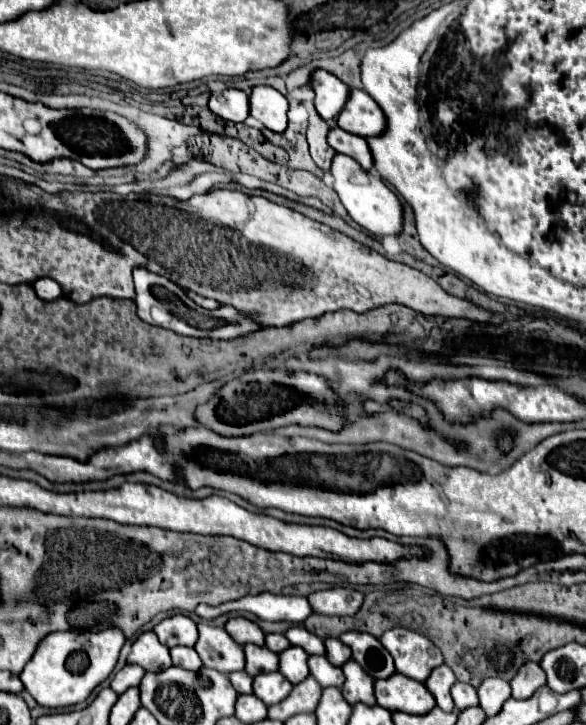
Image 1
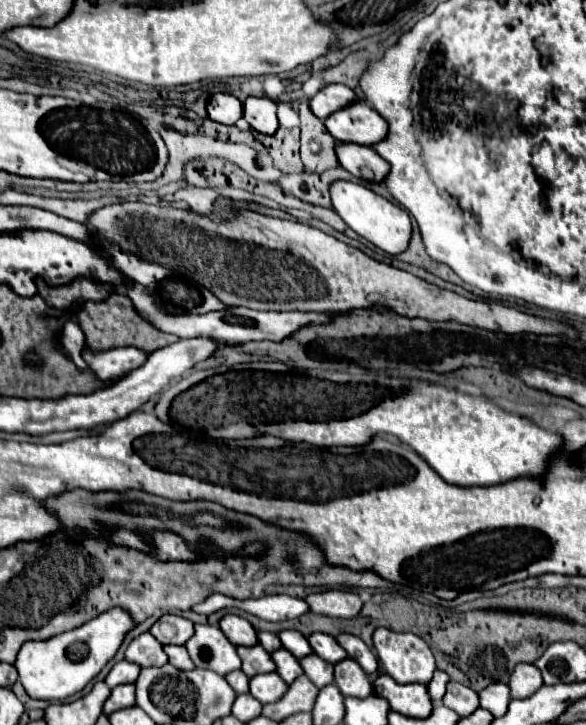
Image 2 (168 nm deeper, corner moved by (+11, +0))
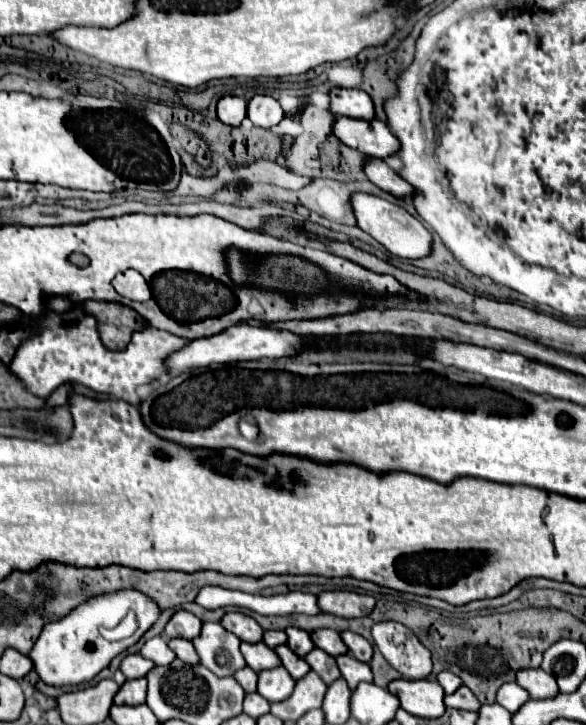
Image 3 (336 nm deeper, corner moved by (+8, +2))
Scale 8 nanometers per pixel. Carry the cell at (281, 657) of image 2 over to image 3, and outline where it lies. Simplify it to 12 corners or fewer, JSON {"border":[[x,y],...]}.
{"border":[[289,646],[275,648],[293,680],[309,672],[307,662]]}

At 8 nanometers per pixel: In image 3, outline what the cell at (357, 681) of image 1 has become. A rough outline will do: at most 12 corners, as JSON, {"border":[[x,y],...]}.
{"border":[[351,654],[337,658],[341,676],[355,690],[359,682],[373,682],[369,664]]}

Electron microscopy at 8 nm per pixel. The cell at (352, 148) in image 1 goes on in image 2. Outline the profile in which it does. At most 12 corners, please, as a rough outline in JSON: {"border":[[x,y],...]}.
{"border":[[338,144],[340,166],[360,180],[380,184],[388,176],[374,148]]}

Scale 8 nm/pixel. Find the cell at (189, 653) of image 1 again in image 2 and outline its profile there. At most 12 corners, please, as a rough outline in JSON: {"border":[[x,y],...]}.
{"border":[[164,646],[170,664],[192,670],[194,664],[184,646]]}

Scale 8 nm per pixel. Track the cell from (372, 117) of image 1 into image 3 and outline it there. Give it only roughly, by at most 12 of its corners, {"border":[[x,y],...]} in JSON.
{"border":[[339,116],[333,132],[365,156],[387,158],[399,140],[377,118]]}

